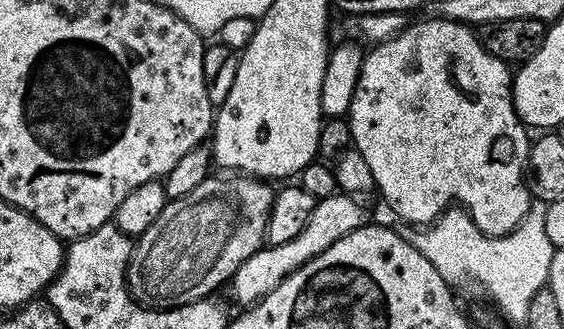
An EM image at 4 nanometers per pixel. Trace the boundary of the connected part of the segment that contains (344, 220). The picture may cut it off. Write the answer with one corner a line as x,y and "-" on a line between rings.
336,193
318,200
313,213
309,215
309,221
305,221
305,229
301,229
301,233
297,233
297,237
293,237
293,241
285,241
285,245
276,247
264,246
257,253
253,253
253,257
249,257
249,261
245,261
239,266
237,273
229,281
232,297
237,302
243,303
239,305
259,302
296,267
317,257
317,253
325,253
325,249
329,249
329,245
333,245
333,241
345,237
345,233
353,233
353,229
364,226
368,222
369,216
367,216
366,209
355,199
358,198
351,193

